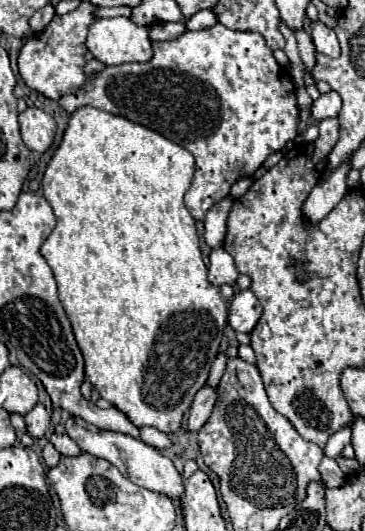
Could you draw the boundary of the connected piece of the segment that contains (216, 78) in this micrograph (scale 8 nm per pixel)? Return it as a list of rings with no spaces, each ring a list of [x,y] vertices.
[[[216,24],[198,32],[186,30],[168,42],[154,42],[152,52],[152,60],[144,64],[106,66],[96,72],[94,78],[88,76],[80,90],[62,96],[60,104],[66,112],[92,104],[116,116],[126,116],[128,120],[152,128],[192,152],[196,158],[196,172],[184,202],[194,220],[202,220],[216,202],[230,194],[230,186],[236,180],[250,178],[270,154],[282,150],[288,140],[296,136],[300,120],[296,86],[288,70],[276,62],[264,36],[256,32],[234,32]]]

